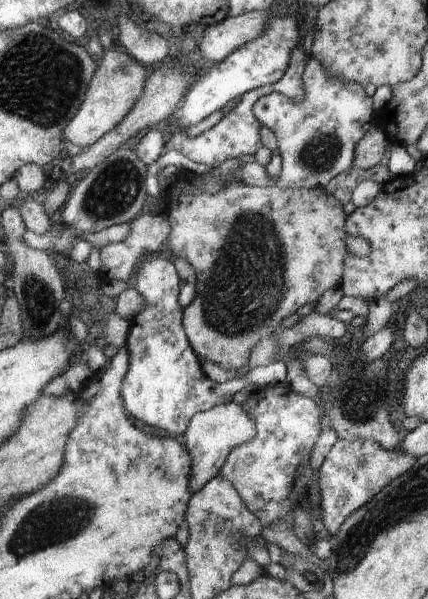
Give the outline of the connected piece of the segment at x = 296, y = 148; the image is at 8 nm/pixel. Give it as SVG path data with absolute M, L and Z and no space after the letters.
M310 58L302 75L303 99L295 101L273 92L259 98L253 106L254 116L276 135L282 159L280 174L271 177L256 162L237 168L235 178L245 185L275 186L283 189L325 189L328 179L350 169L357 142L374 127L376 111L371 90L356 83L342 83L327 75L316 59Z

